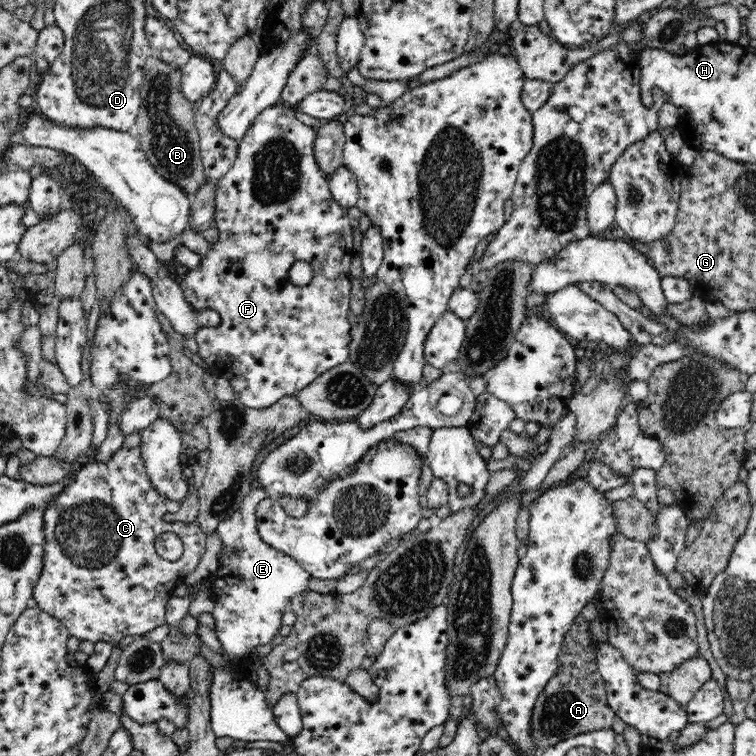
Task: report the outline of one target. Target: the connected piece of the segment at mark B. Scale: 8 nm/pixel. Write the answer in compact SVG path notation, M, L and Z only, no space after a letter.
M152 55L147 58L147 62L144 65L141 81L142 84L139 87L141 105L135 118L135 124L139 132L138 140L142 151L144 151L147 159L159 175L162 175L165 179L169 179L175 185L182 187L192 198L198 187L206 181L206 176L199 144L200 134L195 126L195 104L186 100L181 93L180 69Z

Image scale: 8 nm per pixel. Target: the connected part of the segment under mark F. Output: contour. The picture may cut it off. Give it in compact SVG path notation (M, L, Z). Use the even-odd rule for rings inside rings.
M274 104L260 112L249 126L246 135L238 142L238 155L236 155L230 170L217 180L214 226L219 230L219 239L210 246L210 250L202 258L202 264L196 270L190 269L183 281L180 281L182 282L180 285L182 291L185 292L186 299L192 303L192 307L200 310L208 308L220 314L221 321L215 327L200 328L196 332L195 339L198 343L199 355L216 377L228 380L234 389L236 399L250 408L262 408L274 404L283 396L296 395L302 388L312 384L318 376L322 376L327 370L350 361L348 354L352 335L348 316L351 312L349 300L354 281L350 275L350 262L352 262L354 254L357 253L352 243L354 242L352 239L354 238L354 229L348 219L348 209L336 202L329 189L327 175L318 167L314 153L316 136L317 133L312 127L306 126L306 123L298 119L289 105ZM295 260L306 260L314 268L314 278L312 278L312 283L309 286L298 287L290 283L288 269Z

